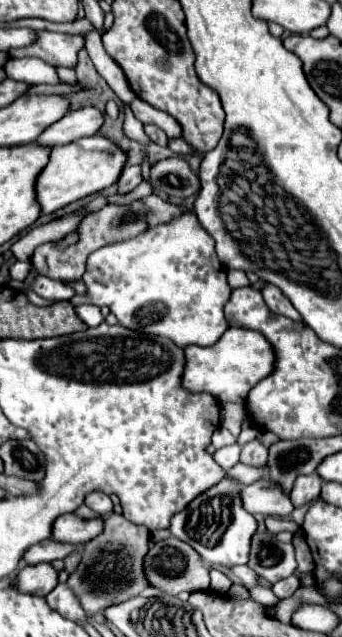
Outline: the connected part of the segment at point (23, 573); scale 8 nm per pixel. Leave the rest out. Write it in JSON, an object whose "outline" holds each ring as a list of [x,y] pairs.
{"outline":[[[51,564],[23,566],[17,570],[17,586],[23,592],[47,596],[57,586],[57,570]]]}

